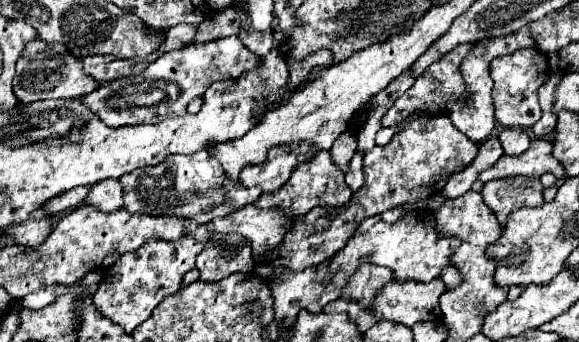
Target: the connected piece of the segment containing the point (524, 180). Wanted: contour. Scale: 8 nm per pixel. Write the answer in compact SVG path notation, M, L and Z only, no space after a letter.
M503 177L483 185L483 203L497 215L497 221L505 225L507 215L521 207L537 207L543 203L541 181L537 177Z

